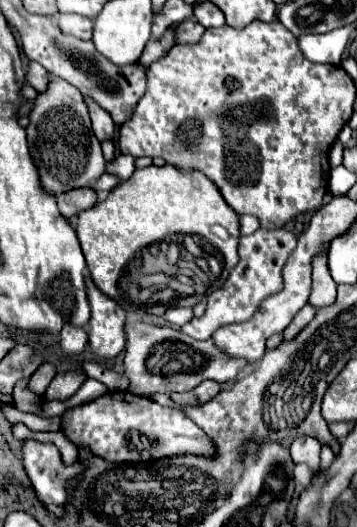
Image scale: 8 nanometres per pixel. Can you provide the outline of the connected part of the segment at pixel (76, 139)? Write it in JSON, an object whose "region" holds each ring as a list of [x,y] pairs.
{"region":[[[62,78],[50,80],[48,90],[40,92],[32,100],[28,118],[28,148],[38,168],[44,192],[58,196],[74,188],[90,186],[90,182],[104,174],[106,160],[102,156],[100,140],[90,126],[88,108],[82,100],[82,94],[72,84],[64,82]]]}

